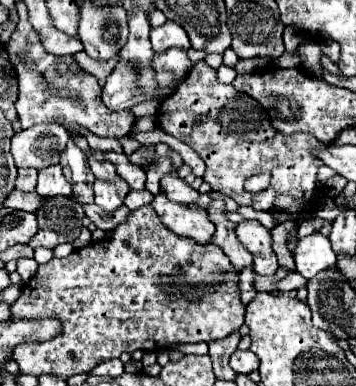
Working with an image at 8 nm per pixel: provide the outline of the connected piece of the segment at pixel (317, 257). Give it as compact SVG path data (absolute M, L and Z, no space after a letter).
M313 233L313 235L299 239L293 253L295 253L293 255L295 257L295 269L305 279L313 279L319 271L337 263L337 257L331 249L329 239L323 237L321 233Z

